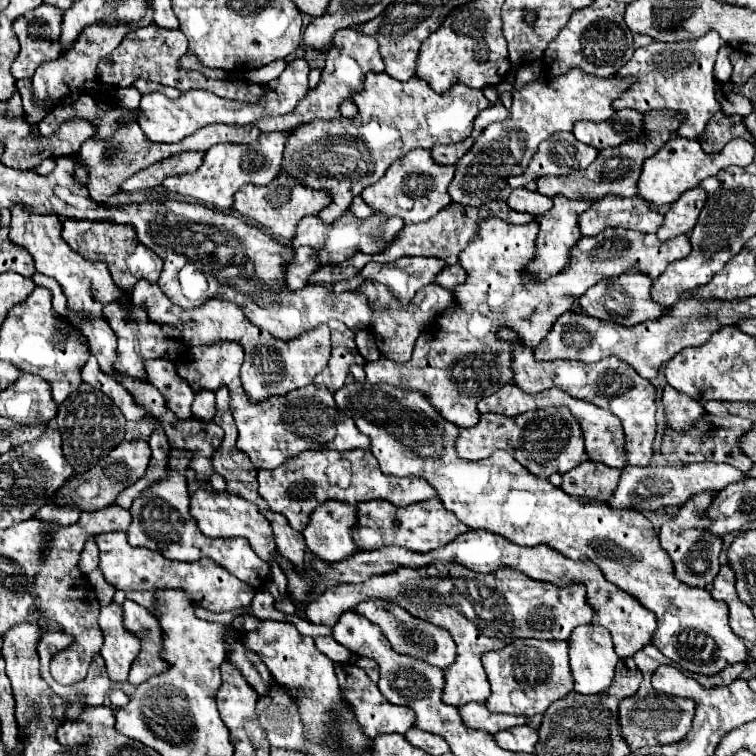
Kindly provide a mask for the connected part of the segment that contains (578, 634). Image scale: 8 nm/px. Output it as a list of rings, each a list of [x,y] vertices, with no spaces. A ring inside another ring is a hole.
[[[595,624],[575,628],[575,632],[571,634],[571,640],[569,640],[569,662],[571,662],[573,680],[575,680],[575,692],[579,692],[579,694],[605,692],[613,682],[615,666],[619,662],[619,656],[615,652],[615,646],[613,646],[613,640],[611,640],[611,634],[607,632],[607,628],[595,626]]]

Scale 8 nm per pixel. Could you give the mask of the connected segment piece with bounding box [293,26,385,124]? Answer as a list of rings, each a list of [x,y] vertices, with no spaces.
[[[355,26],[335,32],[331,46],[327,50],[327,62],[323,68],[321,82],[317,84],[317,88],[309,90],[307,96],[299,102],[297,110],[293,110],[293,112],[299,112],[299,124],[305,124],[315,118],[323,118],[323,120],[341,118],[339,114],[341,102],[353,100],[353,96],[363,88],[365,76],[369,72],[375,72],[375,74],[385,72],[385,64],[379,54],[379,42],[375,40],[375,36],[359,32]]]

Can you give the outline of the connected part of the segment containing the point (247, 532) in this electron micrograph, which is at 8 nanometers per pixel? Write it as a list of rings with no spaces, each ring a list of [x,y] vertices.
[[[199,488],[191,494],[189,512],[195,518],[199,530],[209,538],[233,538],[233,536],[247,538],[251,548],[257,552],[257,556],[267,562],[269,562],[271,552],[275,552],[275,540],[273,540],[273,532],[269,528],[269,520],[259,514],[255,504],[251,504],[239,496],[223,494],[223,492],[207,492],[207,490]]]

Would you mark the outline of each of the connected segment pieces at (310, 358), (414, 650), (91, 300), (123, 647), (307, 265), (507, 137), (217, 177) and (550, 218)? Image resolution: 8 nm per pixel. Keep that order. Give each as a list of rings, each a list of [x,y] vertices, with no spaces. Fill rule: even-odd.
[[[139,280],[133,286],[131,298],[135,300],[137,306],[147,310],[149,320],[153,320],[157,324],[175,326],[181,332],[185,344],[189,344],[189,346],[215,344],[219,340],[239,342],[245,350],[245,362],[241,366],[241,382],[243,382],[243,390],[249,396],[249,402],[253,402],[253,404],[259,404],[273,396],[283,396],[291,390],[311,384],[313,378],[327,366],[327,360],[329,360],[331,344],[329,344],[327,324],[319,324],[317,328],[299,336],[299,340],[283,342],[283,340],[275,340],[273,336],[267,336],[267,332],[255,328],[255,324],[251,324],[243,316],[239,306],[233,302],[207,300],[199,308],[183,310],[183,308],[175,306],[171,300],[167,300],[167,296],[161,292],[161,288],[157,284],[147,284],[145,280]]]
[[[369,598],[369,600],[361,602],[353,612],[361,614],[369,622],[377,624],[381,628],[381,632],[387,636],[387,640],[391,642],[391,648],[395,648],[395,652],[399,652],[399,654],[413,656],[417,660],[425,660],[427,664],[433,664],[437,668],[445,668],[447,664],[453,664],[453,660],[455,660],[455,642],[453,642],[451,634],[435,624],[427,624],[425,620],[411,616],[399,604],[387,602],[383,598]]]
[[[11,208],[11,216],[13,218],[11,218],[9,238],[15,244],[19,244],[19,246],[23,246],[31,252],[37,272],[41,272],[45,276],[51,276],[61,284],[63,294],[67,296],[67,308],[71,312],[83,314],[85,320],[103,318],[103,308],[107,304],[111,304],[113,300],[123,300],[125,298],[123,290],[115,286],[115,282],[113,282],[113,278],[107,270],[107,264],[85,260],[75,250],[71,250],[71,246],[61,238],[63,226],[61,226],[61,220],[55,214],[41,216],[41,214],[27,212],[23,208]]]
[[[115,602],[101,606],[99,626],[103,630],[103,648],[101,656],[105,660],[109,678],[115,682],[125,682],[129,668],[139,654],[141,640],[123,626],[123,608]]]
[[[297,248],[295,258],[285,266],[285,288],[299,290],[307,286],[307,276],[321,264],[311,256],[311,248]]]
[[[571,70],[563,76],[551,76],[549,72],[539,76],[533,84],[513,92],[511,118],[507,122],[493,122],[483,130],[479,140],[471,150],[455,164],[455,178],[449,184],[449,196],[457,204],[483,206],[491,200],[505,200],[507,186],[501,186],[509,176],[523,174],[531,156],[537,152],[537,146],[547,140],[547,136],[559,130],[573,130],[579,120],[603,122],[613,114],[611,102],[629,88],[631,78],[597,78],[589,76],[583,70]]]
[[[271,132],[271,134],[261,134],[261,138],[259,138],[259,142],[255,144],[253,150],[247,144],[243,144],[243,146],[237,146],[237,144],[211,146],[205,152],[203,164],[197,168],[197,172],[165,178],[163,188],[169,190],[169,192],[189,196],[195,202],[201,202],[201,204],[207,204],[207,206],[231,208],[233,194],[237,190],[241,190],[245,184],[265,186],[279,174],[279,164],[281,164],[281,158],[283,158],[285,140],[287,140],[287,132]],[[251,152],[253,152],[253,158],[251,158]]]
[[[565,196],[553,198],[553,208],[547,210],[539,218],[539,234],[535,240],[535,258],[525,268],[525,272],[531,274],[533,280],[545,282],[569,266],[569,254],[577,246],[577,242],[583,238],[577,220],[579,220],[579,214],[583,214],[589,206],[591,204],[587,204],[587,200],[567,200]]]

